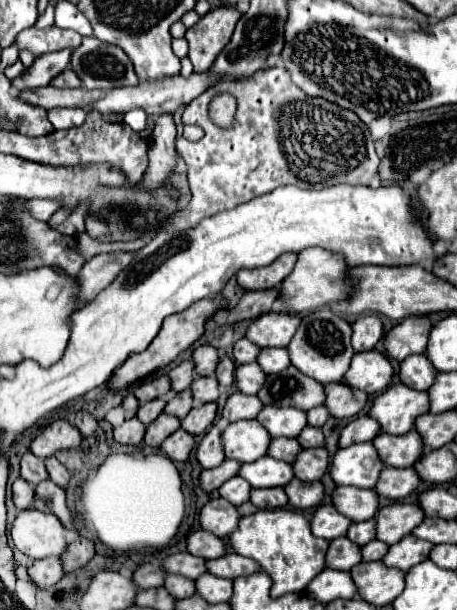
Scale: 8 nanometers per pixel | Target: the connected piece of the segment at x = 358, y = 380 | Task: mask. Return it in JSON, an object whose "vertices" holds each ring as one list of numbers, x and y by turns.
{"vertices":[[372,349,364,353,354,353,350,369,344,375,344,383,368,395,378,395,390,385,392,375,394,369,386,359,386,355]]}

